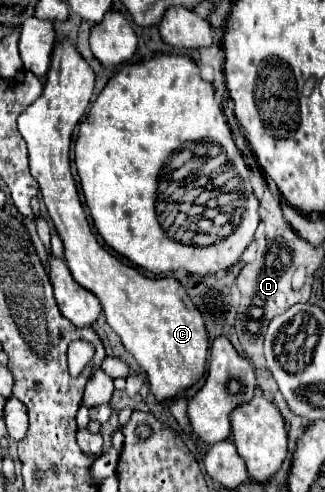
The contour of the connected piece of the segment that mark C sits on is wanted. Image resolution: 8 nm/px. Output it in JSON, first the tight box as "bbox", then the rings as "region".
{"bbox":[18,36,208,402],"region":[[[68,36],[58,38],[46,74],[44,92],[20,114],[18,130],[28,144],[30,172],[40,184],[46,210],[64,244],[66,264],[74,280],[100,298],[106,322],[120,336],[124,348],[134,356],[138,366],[148,374],[156,398],[166,402],[204,374],[208,336],[202,314],[190,302],[178,280],[144,276],[138,268],[124,264],[108,252],[90,230],[70,172],[70,140],[74,126],[90,104],[94,84],[94,70],[76,44],[72,44]]]}

